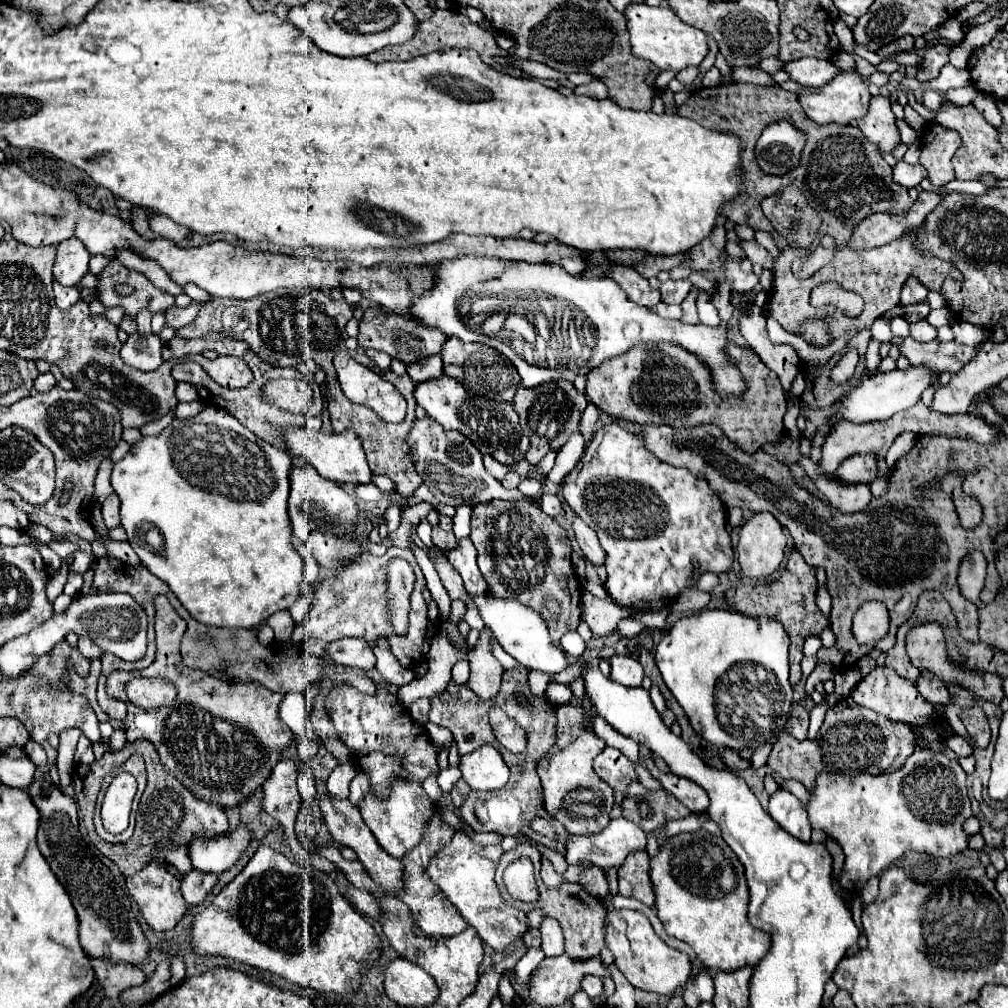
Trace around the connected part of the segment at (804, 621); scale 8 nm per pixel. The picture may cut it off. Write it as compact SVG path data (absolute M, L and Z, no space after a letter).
M794 549L792 555L788 557L786 569L782 571L782 575L768 583L768 585L742 585L736 589L730 589L726 593L726 601L730 607L734 607L736 611L744 613L744 615L766 615L766 617L776 617L778 621L782 621L788 637L790 637L790 683L796 683L802 679L802 671L800 671L800 661L804 657L802 653L802 645L804 639L808 635L820 635L822 629L826 627L818 627L818 619L820 619L820 611L816 607L816 569L806 565L806 561L802 559L802 555Z

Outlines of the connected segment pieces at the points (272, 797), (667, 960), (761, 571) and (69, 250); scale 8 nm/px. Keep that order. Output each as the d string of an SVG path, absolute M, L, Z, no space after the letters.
M278 761L270 777L262 785L260 807L278 819L286 831L294 829L294 817L300 807L300 791L296 781L298 769L294 761Z
M610 909L606 913L604 939L606 939L606 947L614 955L614 965L628 979L628 983L636 989L644 989L644 991L652 991L652 993L670 997L670 995L674 995L674 991L678 987L684 987L684 983L690 979L692 965L690 965L688 955L666 945L654 933L650 921L640 911Z
M754 513L740 527L738 563L746 577L772 575L784 559L786 537L772 513Z
M66 239L58 245L56 263L54 263L54 279L64 287L78 287L84 275L90 273L90 251L84 249L82 241Z

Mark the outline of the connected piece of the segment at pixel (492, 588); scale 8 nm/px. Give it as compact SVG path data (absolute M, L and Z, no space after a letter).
M532 499L524 501L490 501L474 507L472 511L472 533L470 539L478 549L478 567L488 583L488 591L494 597L516 599L516 583L526 583L536 587L536 597L550 593L558 599L562 613L554 621L548 611L544 611L546 627L554 643L560 643L560 637L568 631L574 631L580 621L580 581L574 573L570 555L572 545L566 529L558 521L546 515L540 505Z

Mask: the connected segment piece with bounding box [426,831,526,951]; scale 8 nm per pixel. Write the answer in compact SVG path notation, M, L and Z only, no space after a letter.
M458 831L452 841L430 859L426 867L426 875L440 887L446 899L466 919L466 923L474 927L484 943L488 943L494 951L504 951L508 945L520 941L526 933L526 913L506 905L494 883L494 869L502 853L504 851L500 845L478 845L466 833Z

